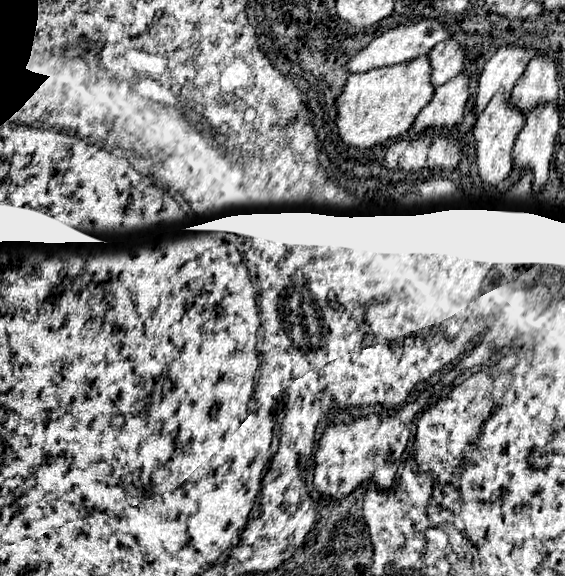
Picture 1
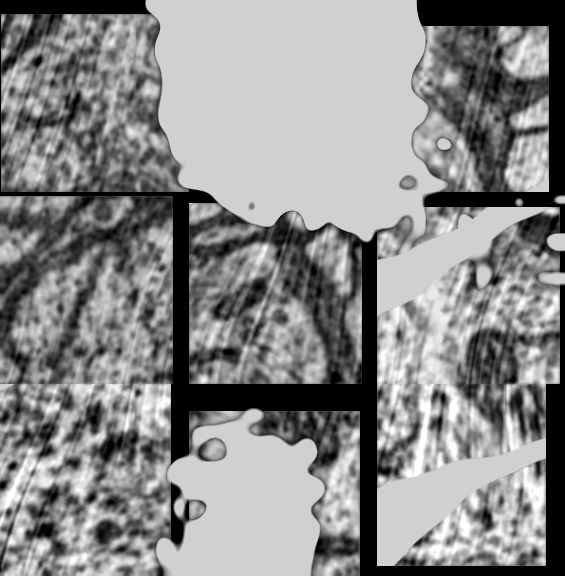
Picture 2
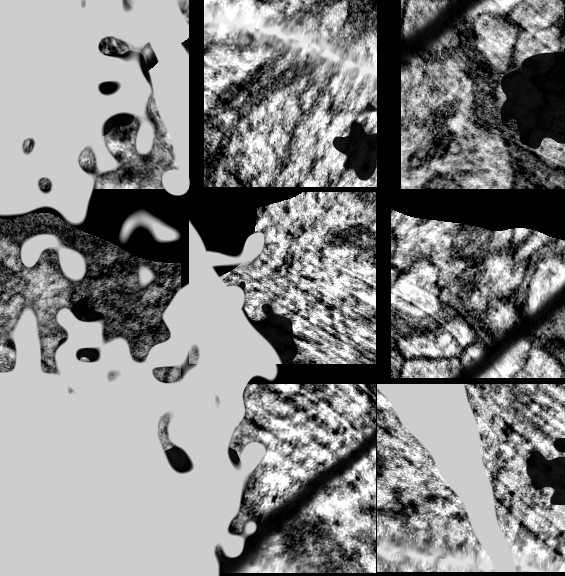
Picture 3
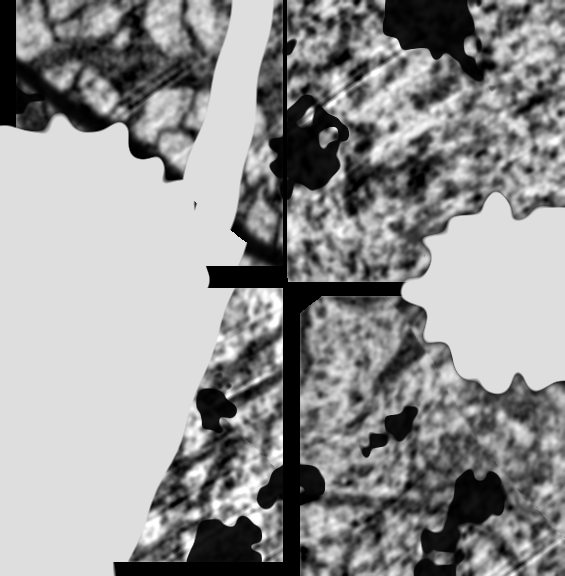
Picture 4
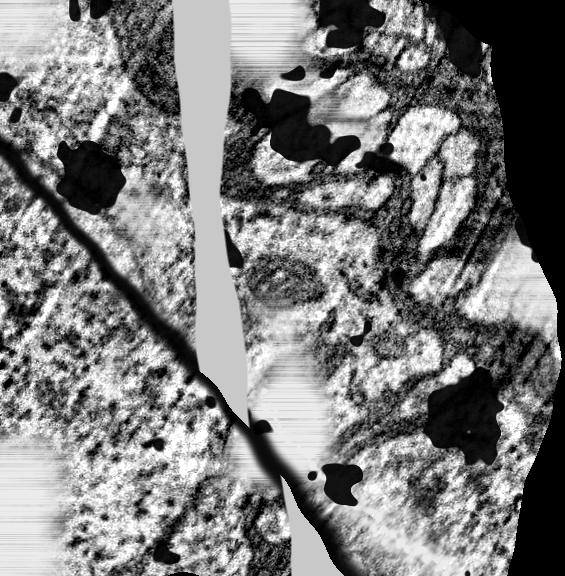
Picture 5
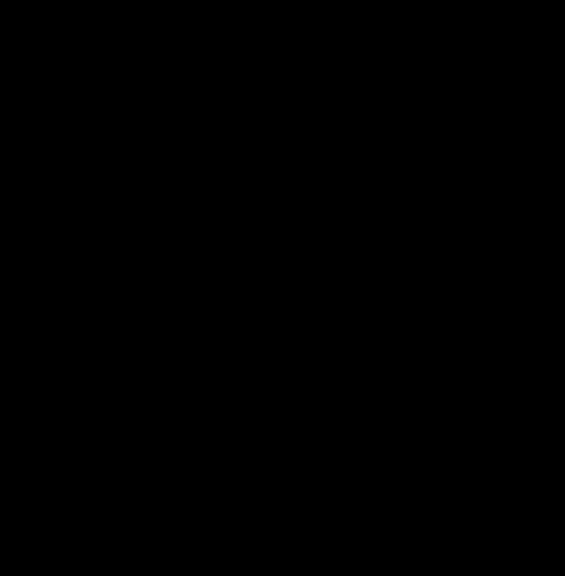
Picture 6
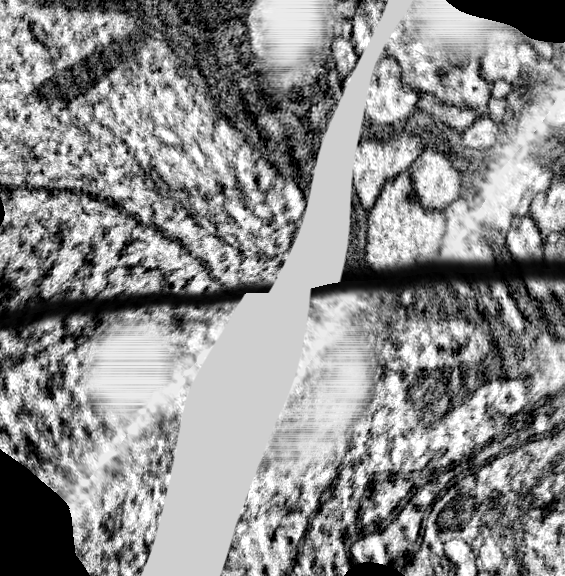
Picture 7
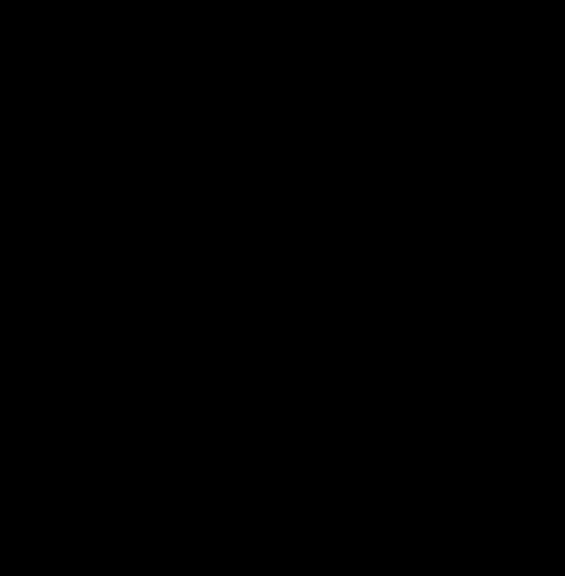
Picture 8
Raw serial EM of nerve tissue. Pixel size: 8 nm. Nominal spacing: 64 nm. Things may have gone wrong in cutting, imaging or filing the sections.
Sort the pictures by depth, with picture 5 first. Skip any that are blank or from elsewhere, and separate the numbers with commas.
5, 7, 4, 3, 2, 1

